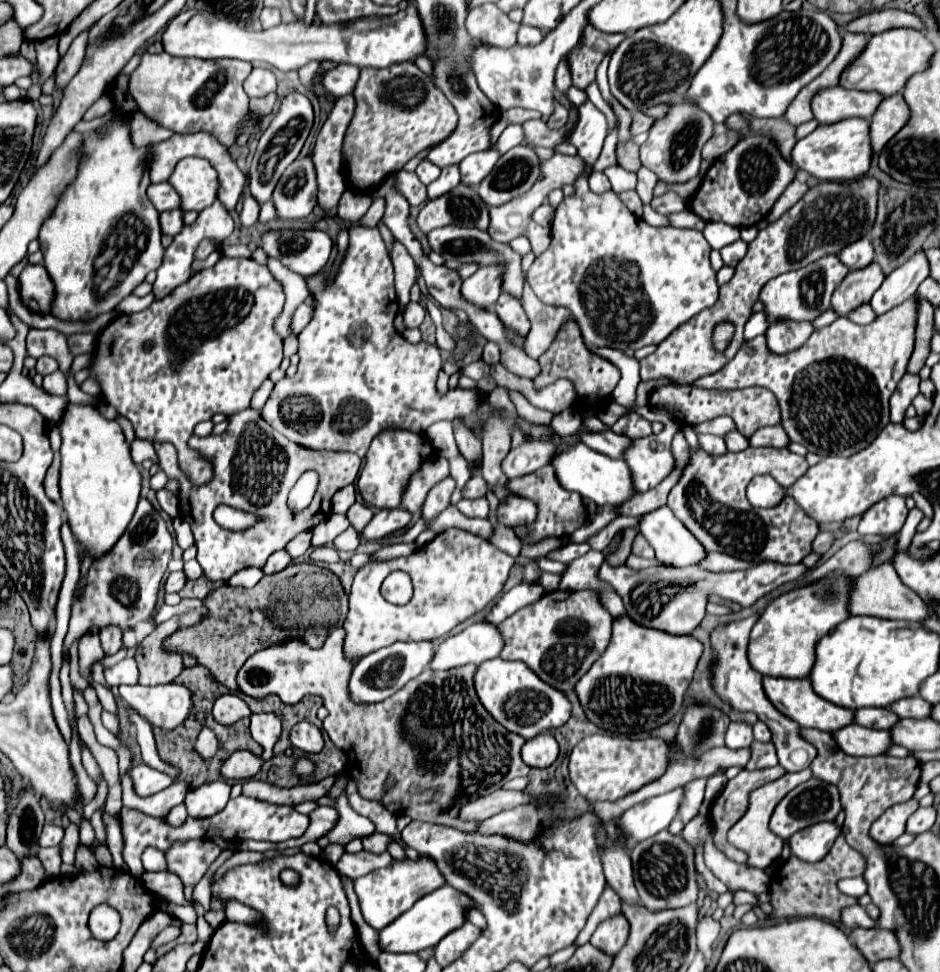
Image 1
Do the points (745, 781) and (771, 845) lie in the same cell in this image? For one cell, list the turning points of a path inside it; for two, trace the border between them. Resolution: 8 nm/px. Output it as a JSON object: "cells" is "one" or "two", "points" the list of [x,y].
{"cells":"two","points":[[744,862],[746,859],[745,855],[728,842],[727,833],[748,809],[750,794],[756,788],[761,788],[763,785],[778,780],[785,773]]}

